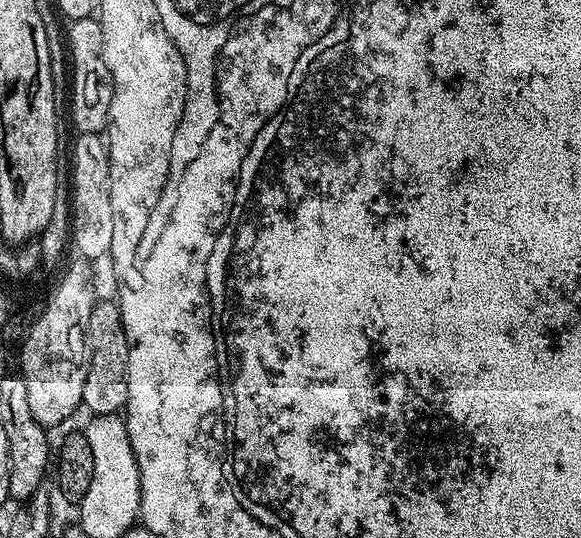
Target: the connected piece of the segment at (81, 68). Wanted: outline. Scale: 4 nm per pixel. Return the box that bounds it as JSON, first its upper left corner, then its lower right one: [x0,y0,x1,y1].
[66,16,112,134]

